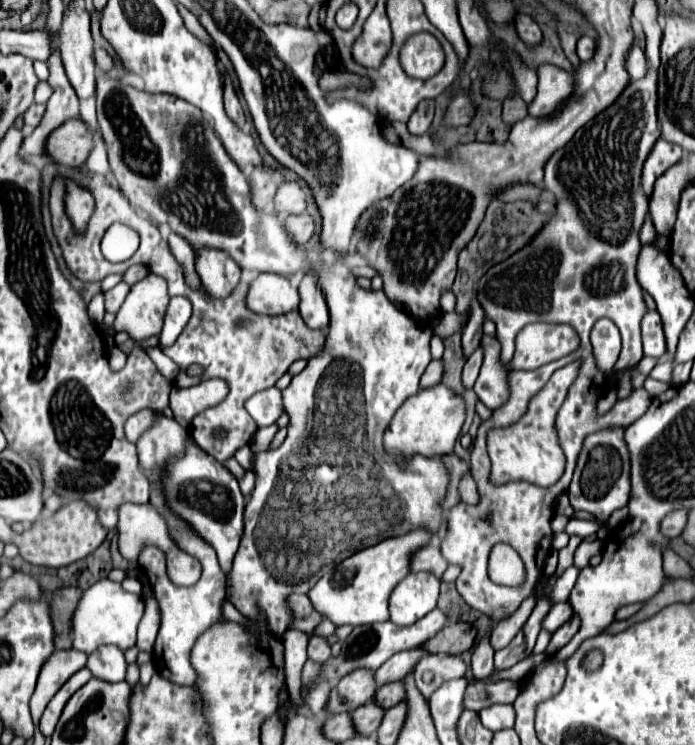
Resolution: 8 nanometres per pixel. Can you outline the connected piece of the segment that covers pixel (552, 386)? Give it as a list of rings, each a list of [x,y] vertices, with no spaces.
[[[568,368],[556,370],[550,378],[550,382],[544,386],[538,396],[530,400],[528,412],[520,418],[518,424],[504,428],[504,430],[492,430],[488,434],[488,454],[492,460],[492,482],[504,484],[512,480],[528,480],[536,486],[552,486],[564,472],[566,456],[558,440],[556,430],[556,414],[560,406],[564,404],[564,398],[568,396],[568,390],[572,382],[576,380],[576,372],[564,374]]]

